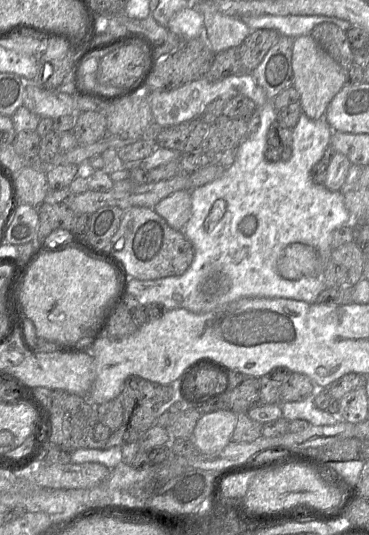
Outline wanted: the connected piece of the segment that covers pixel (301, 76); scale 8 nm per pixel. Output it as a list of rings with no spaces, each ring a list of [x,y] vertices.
[[[311,34],[294,38],[293,86],[300,95],[300,107],[310,119],[324,118],[328,106],[342,87],[349,83],[346,70],[325,51]]]

